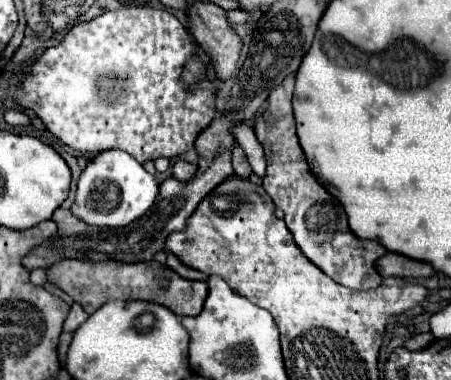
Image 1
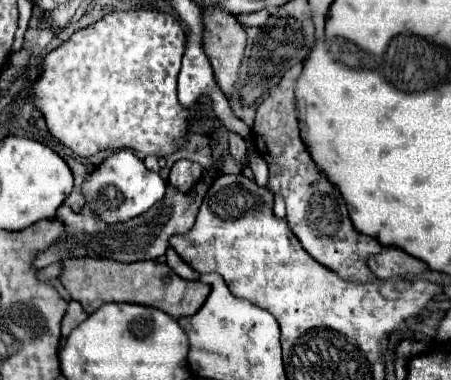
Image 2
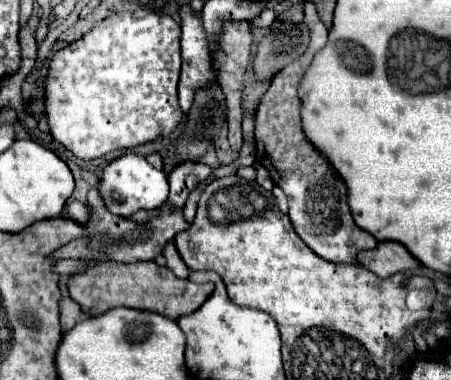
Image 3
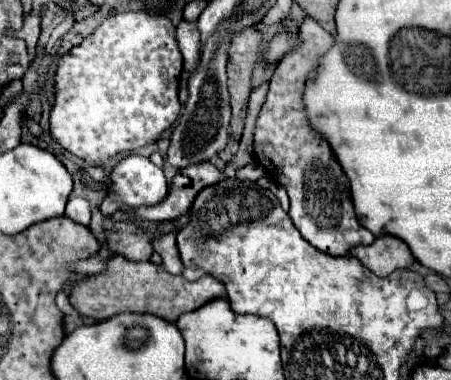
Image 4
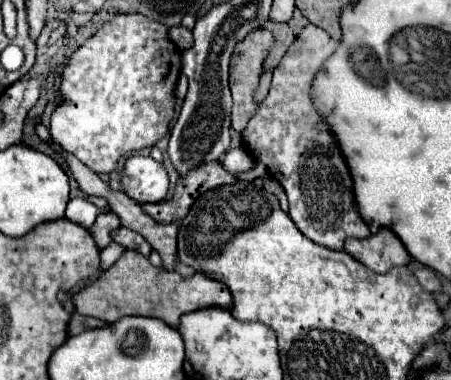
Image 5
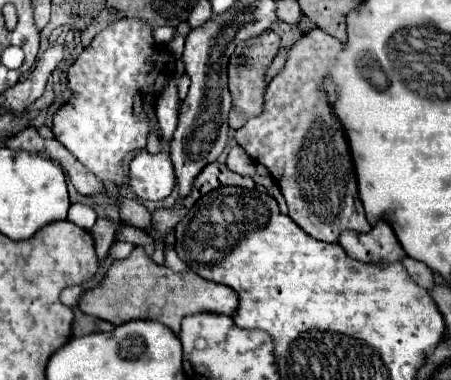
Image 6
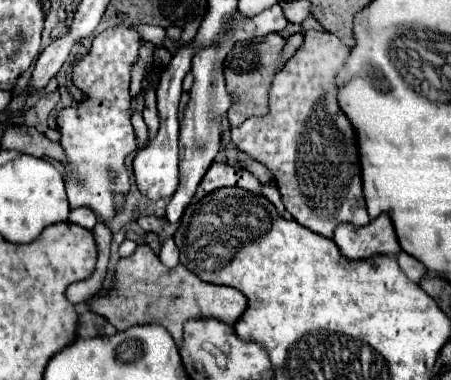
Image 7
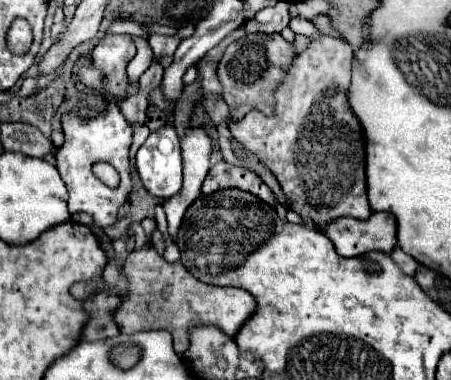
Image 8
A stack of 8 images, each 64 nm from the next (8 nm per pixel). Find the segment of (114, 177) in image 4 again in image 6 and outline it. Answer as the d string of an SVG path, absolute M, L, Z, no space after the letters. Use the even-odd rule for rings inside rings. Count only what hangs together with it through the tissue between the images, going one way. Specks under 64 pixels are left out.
M164 152L136 154L130 162L128 184L132 192L142 200L164 200L174 188L174 168L170 156L166 156Z

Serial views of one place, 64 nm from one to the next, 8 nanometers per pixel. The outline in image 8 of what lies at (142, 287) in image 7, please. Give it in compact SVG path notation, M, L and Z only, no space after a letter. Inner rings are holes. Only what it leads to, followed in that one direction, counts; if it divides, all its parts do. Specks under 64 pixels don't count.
M152 246L130 252L122 268L128 278L128 290L122 296L122 304L114 310L114 322L120 332L168 330L174 336L174 350L178 354L188 350L188 328L214 324L228 336L234 336L256 308L254 298L246 290L208 286L194 278L180 262L168 264Z

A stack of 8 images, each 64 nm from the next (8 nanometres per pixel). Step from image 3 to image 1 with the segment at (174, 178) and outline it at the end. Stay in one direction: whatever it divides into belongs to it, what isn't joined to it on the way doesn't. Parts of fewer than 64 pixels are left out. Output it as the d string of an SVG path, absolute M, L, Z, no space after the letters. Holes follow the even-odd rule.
M176 160L172 166L172 174L174 174L174 178L180 178L180 180L188 178L190 180L196 174L196 166L186 160Z

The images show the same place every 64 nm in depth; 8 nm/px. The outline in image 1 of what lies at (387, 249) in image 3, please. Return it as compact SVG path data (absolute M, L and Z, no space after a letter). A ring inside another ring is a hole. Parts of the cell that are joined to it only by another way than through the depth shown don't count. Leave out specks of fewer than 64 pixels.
M388 252L386 256L382 256L376 262L376 270L382 274L382 278L388 278L388 276L428 278L428 276L434 274L432 264L416 262L412 258L406 258L406 256L400 256L400 254L392 254L392 252Z

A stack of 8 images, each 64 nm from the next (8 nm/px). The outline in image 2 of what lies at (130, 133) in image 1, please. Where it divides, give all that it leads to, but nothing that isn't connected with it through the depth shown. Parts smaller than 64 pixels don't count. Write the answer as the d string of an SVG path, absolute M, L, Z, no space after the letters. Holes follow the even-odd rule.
M144 8L106 14L98 22L80 28L70 36L70 40L46 54L42 74L30 92L32 104L42 112L50 134L80 156L124 148L146 156L170 156L186 144L188 124L192 118L200 116L200 102L192 108L184 108L178 102L176 78L184 48L186 32L172 14Z

